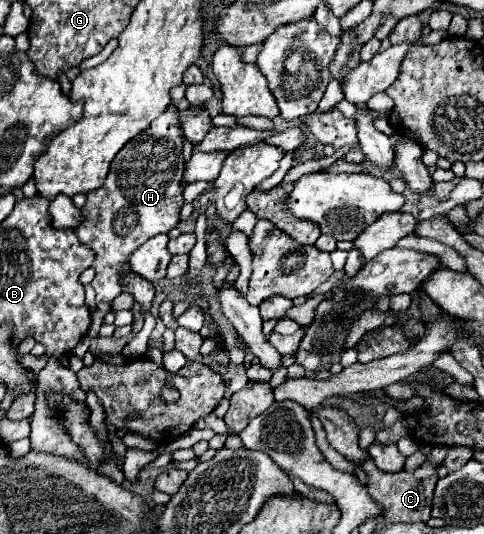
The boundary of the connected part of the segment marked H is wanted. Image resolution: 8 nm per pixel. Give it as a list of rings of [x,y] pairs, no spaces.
[[[164,112],[150,124],[150,128],[146,132],[140,132],[138,136],[134,136],[114,156],[104,186],[98,188],[98,192],[86,194],[88,202],[82,208],[82,212],[86,214],[86,220],[82,222],[82,226],[76,228],[76,234],[82,240],[82,244],[86,244],[88,248],[92,248],[96,252],[96,260],[92,266],[96,270],[96,276],[92,280],[92,286],[96,290],[96,310],[92,312],[92,326],[90,326],[88,338],[98,336],[102,320],[110,312],[110,302],[122,292],[120,270],[130,272],[130,268],[128,268],[130,252],[134,248],[138,248],[140,242],[146,242],[148,238],[154,238],[156,234],[166,234],[168,230],[176,228],[180,222],[180,210],[184,204],[182,178],[184,178],[184,168],[186,168],[184,158],[182,158],[182,148],[184,148],[184,130],[180,124],[180,112]]]

